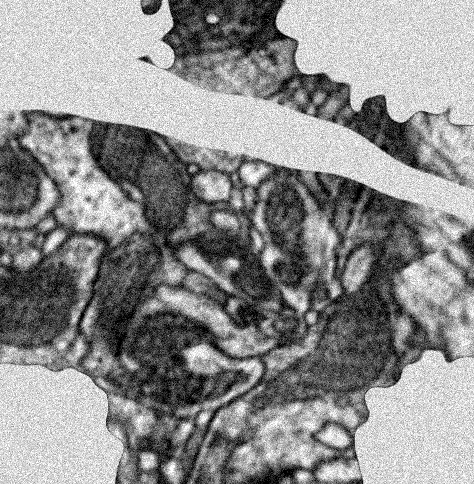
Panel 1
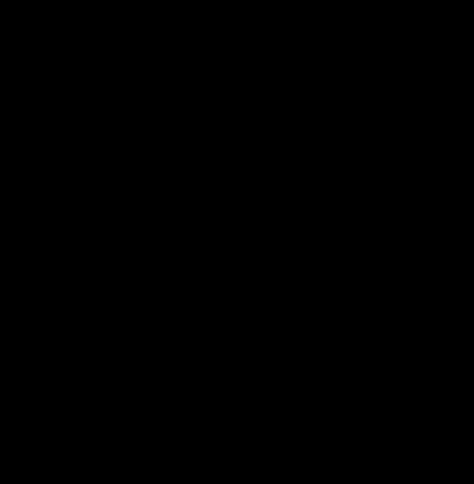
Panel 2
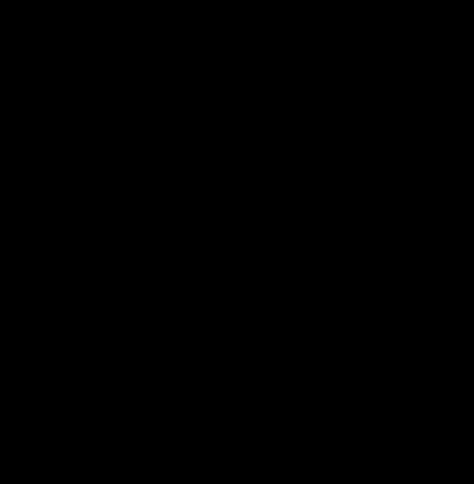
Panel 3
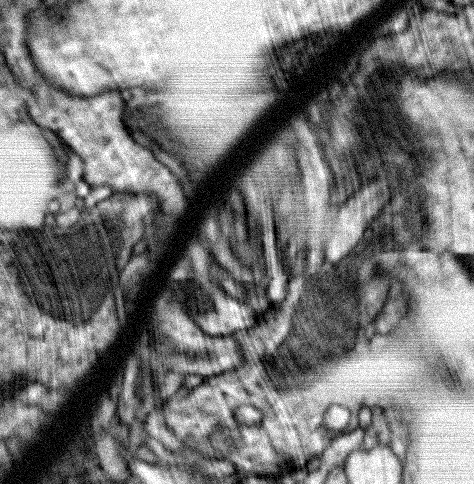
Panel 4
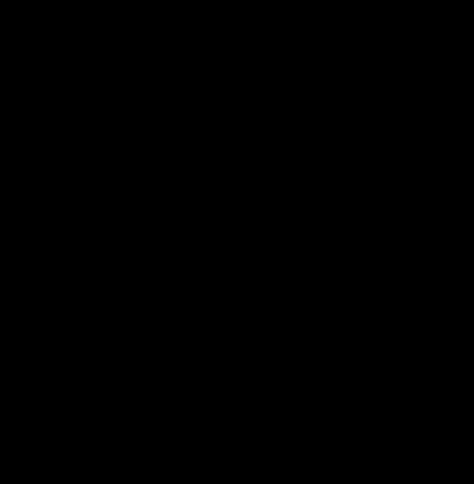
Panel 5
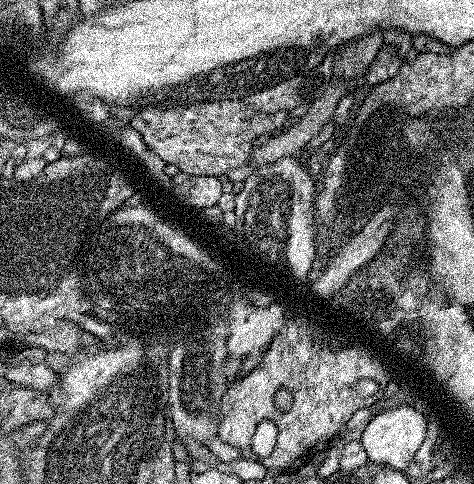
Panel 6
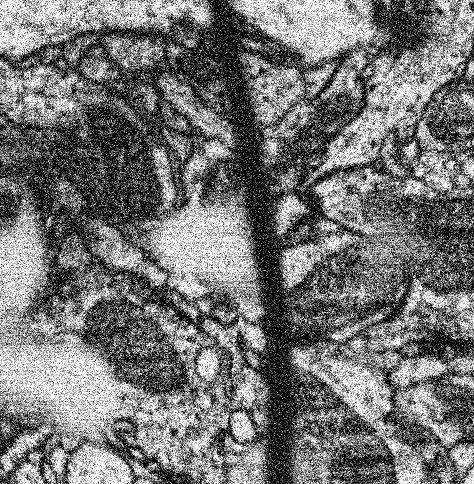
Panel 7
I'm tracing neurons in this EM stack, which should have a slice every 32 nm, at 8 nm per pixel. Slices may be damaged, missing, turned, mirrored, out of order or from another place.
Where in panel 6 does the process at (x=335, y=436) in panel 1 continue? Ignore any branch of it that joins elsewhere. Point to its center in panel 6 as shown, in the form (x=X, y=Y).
(x=365, y=388)

